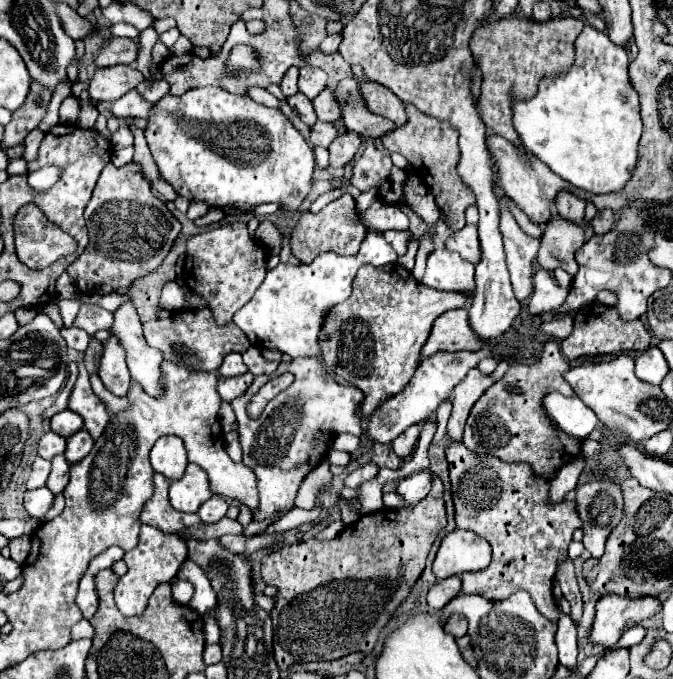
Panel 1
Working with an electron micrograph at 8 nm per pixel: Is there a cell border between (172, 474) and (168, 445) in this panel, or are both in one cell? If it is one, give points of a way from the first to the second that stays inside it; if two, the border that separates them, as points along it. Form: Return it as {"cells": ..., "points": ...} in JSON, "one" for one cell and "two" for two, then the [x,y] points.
{"cells":"one","points":[[169,460]]}

